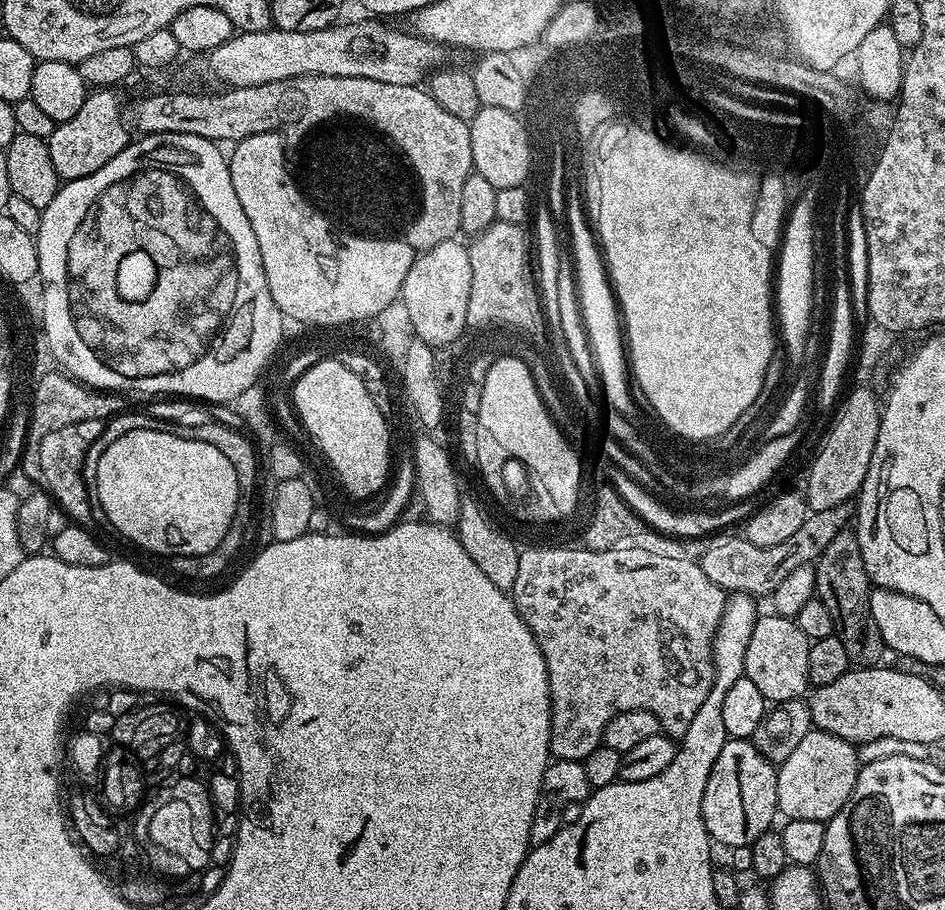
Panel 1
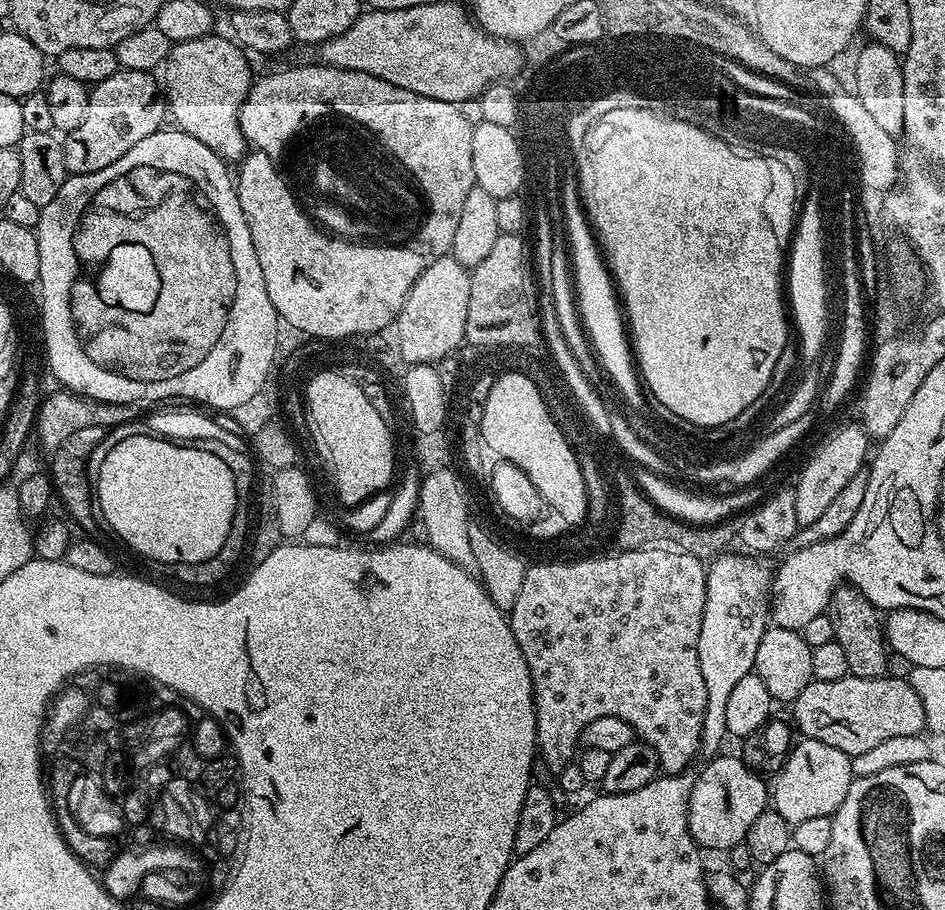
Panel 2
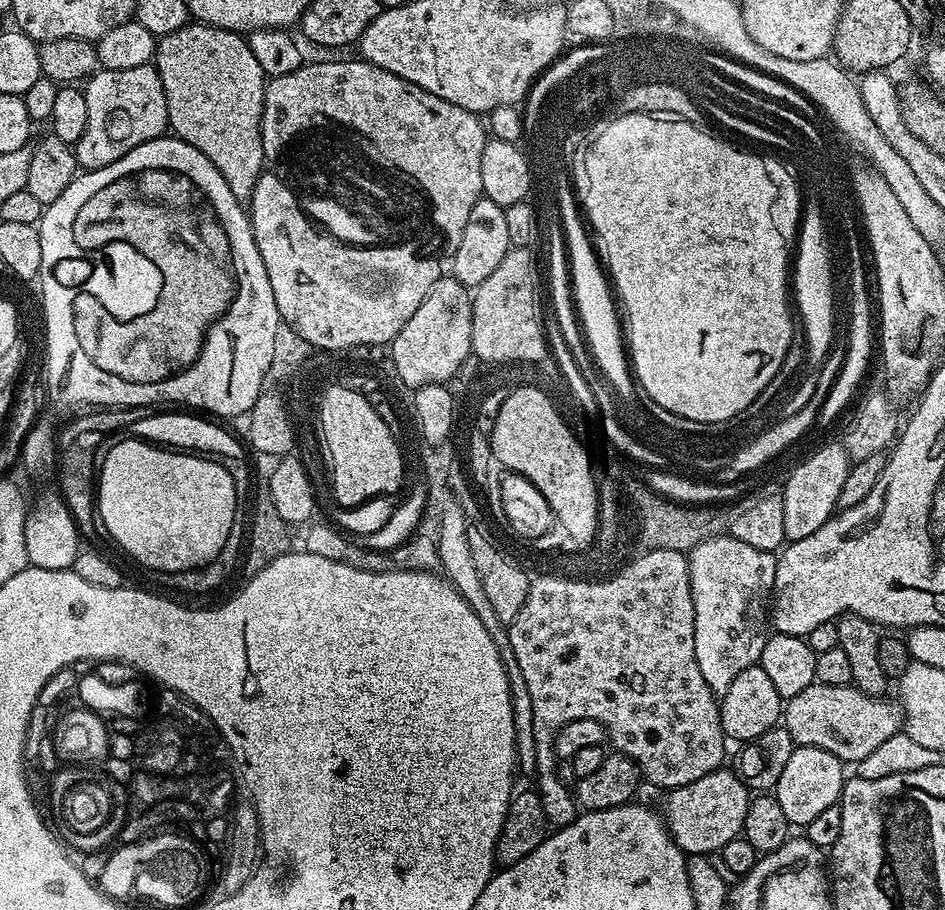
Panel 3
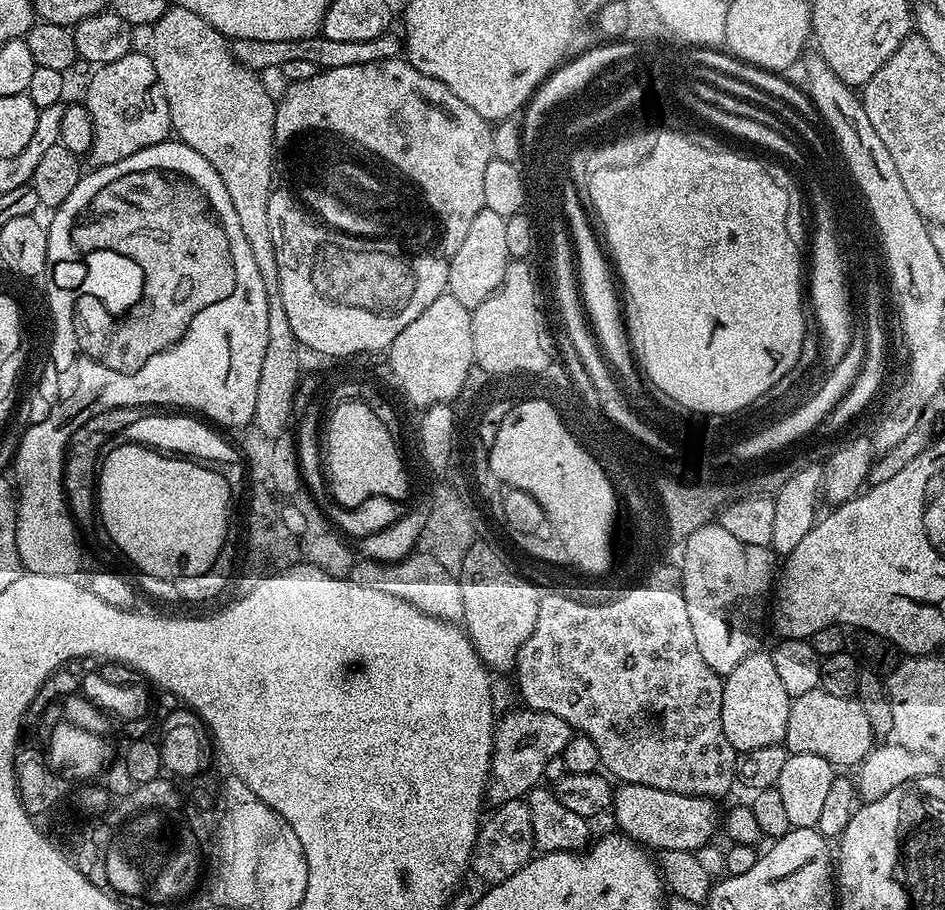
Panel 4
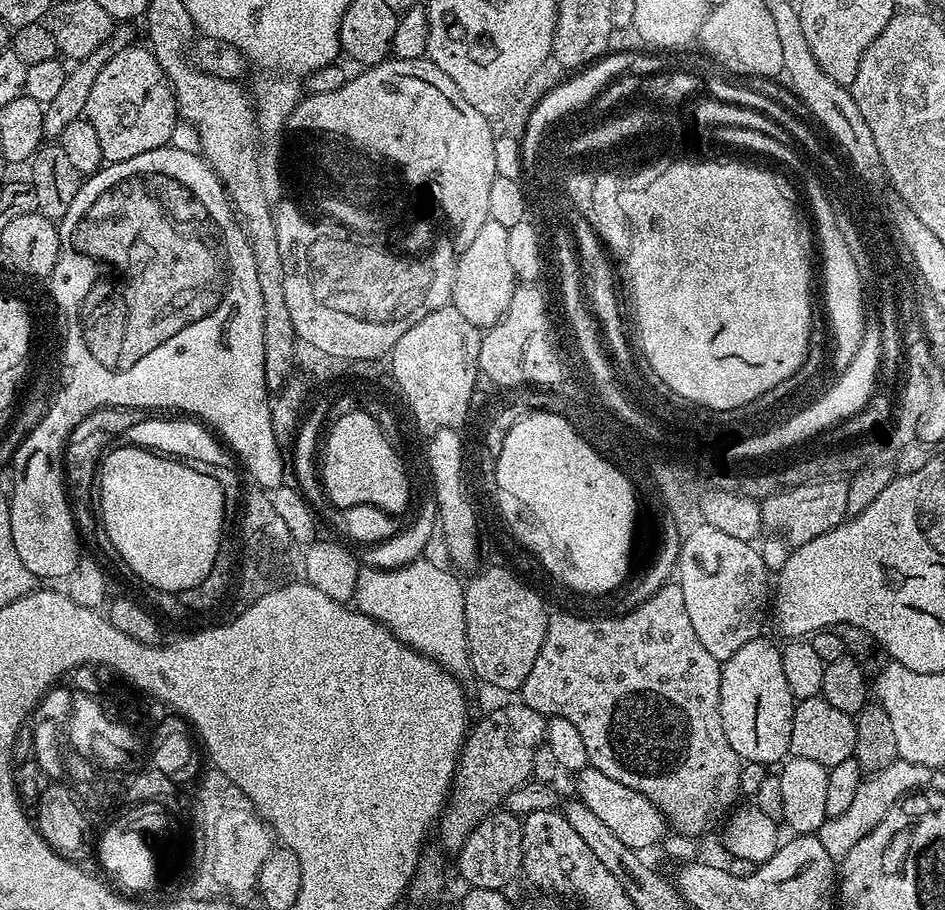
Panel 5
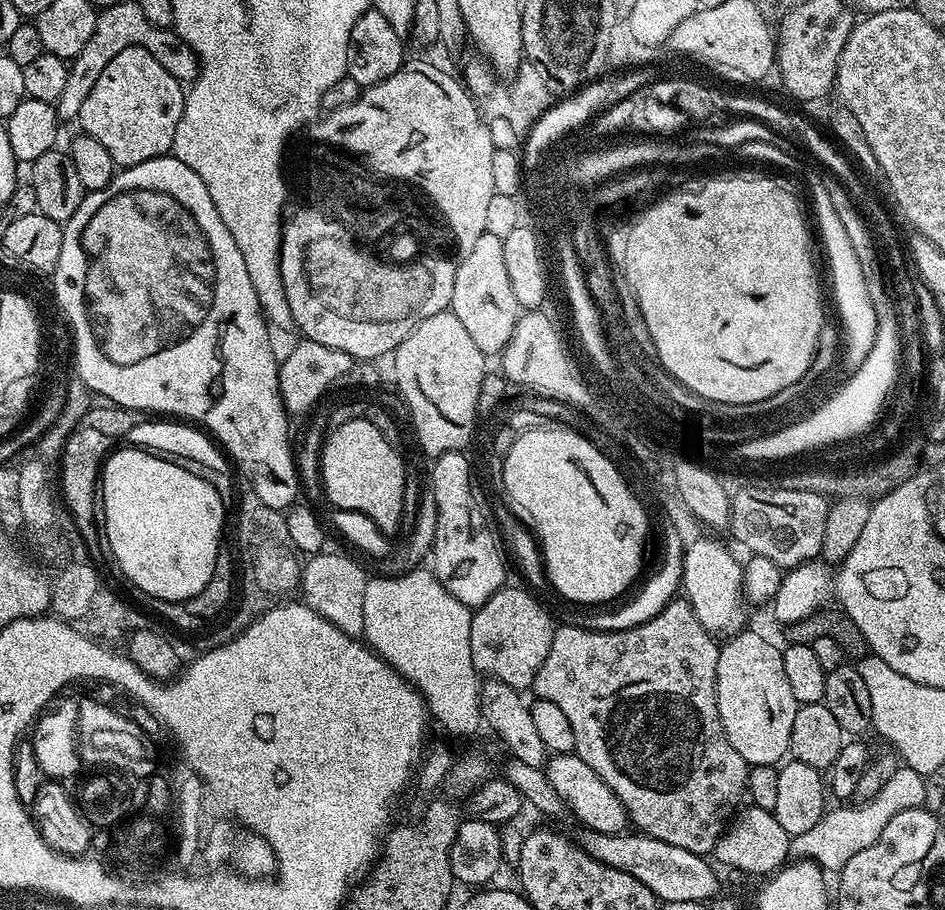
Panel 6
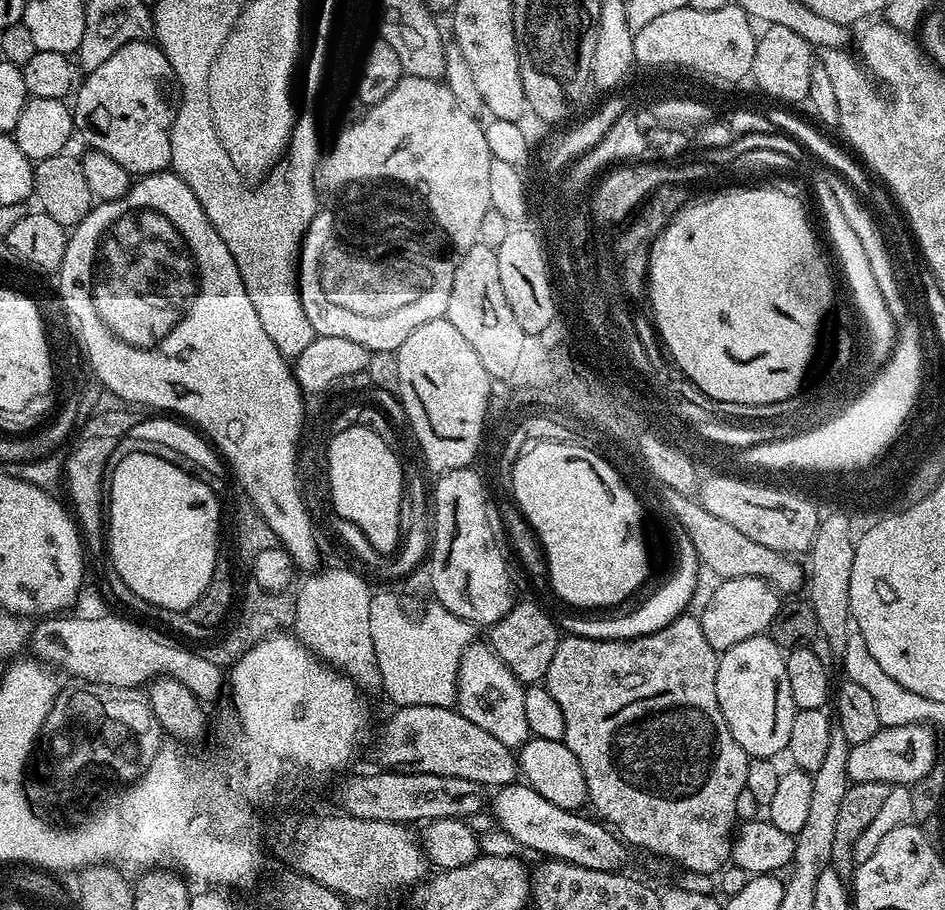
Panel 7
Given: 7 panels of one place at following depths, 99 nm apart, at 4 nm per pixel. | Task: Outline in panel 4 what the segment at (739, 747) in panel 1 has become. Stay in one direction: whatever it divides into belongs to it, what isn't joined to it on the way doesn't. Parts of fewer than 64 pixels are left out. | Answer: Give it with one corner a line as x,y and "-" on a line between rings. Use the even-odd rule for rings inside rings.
621,783
615,789
611,815
616,815
616,824
621,833
629,836
631,840
649,850
682,850
699,853
699,848
704,848
712,840
712,835
718,832
722,824
722,812
716,809
717,801
707,796
687,796
686,794
674,794
666,790
658,790
654,786
642,786
641,784

